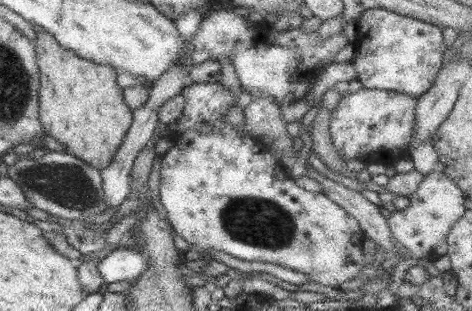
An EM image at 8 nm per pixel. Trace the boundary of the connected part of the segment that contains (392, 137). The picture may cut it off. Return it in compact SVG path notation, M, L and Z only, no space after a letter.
M360 89L352 94L342 97L330 116L330 136L336 148L337 156L344 162L388 160L400 156L406 145L414 139L414 119L416 119L416 103L418 97L402 92L382 91L376 89Z

